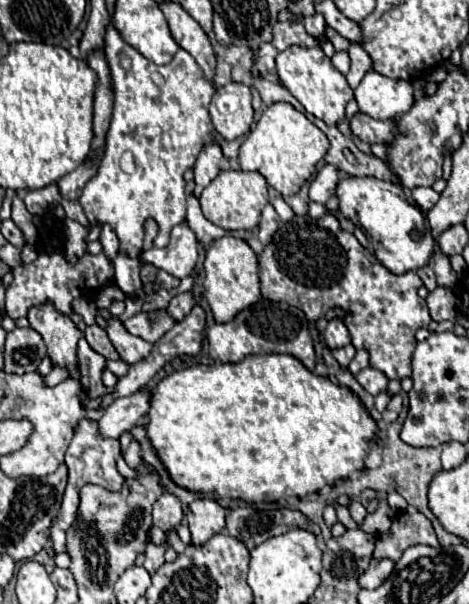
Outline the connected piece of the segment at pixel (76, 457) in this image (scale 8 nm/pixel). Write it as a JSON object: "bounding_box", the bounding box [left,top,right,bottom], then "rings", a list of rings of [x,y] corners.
{"bounding_box":[50,420,124,552],"rings":[[[80,420],[76,430],[74,430],[74,440],[70,442],[68,450],[66,450],[66,466],[68,466],[68,486],[64,492],[64,500],[62,500],[62,508],[58,512],[58,516],[54,518],[52,526],[50,526],[50,538],[54,542],[54,550],[56,552],[64,552],[66,550],[66,530],[72,526],[72,522],[76,520],[76,510],[78,510],[78,492],[84,484],[100,484],[106,490],[120,490],[124,478],[120,476],[120,472],[116,470],[116,458],[120,456],[120,442],[114,438],[106,438],[98,432],[98,422],[94,420]]]}

